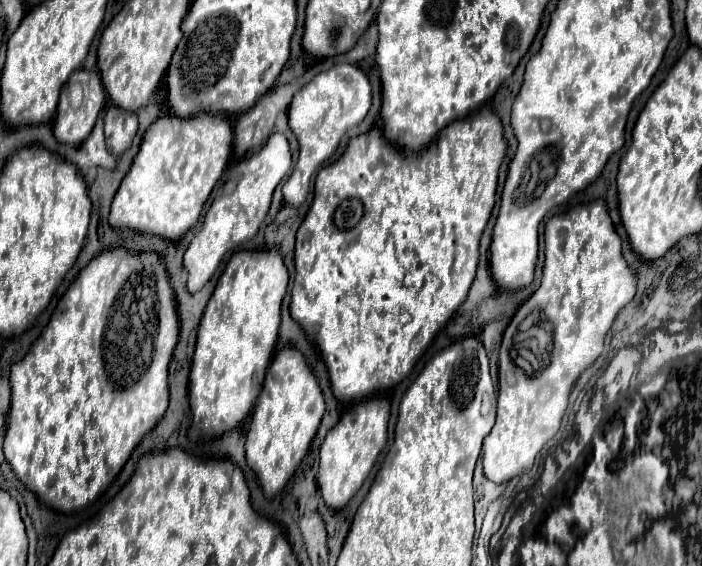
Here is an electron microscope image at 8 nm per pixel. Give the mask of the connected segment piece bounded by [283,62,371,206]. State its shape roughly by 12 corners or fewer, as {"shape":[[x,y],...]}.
{"shape":[[353,64],[317,74],[287,116],[299,160],[283,184],[301,206],[319,166],[371,108]]}

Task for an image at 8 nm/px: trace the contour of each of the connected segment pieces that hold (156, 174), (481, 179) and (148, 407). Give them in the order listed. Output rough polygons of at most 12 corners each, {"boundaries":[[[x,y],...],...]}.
{"boundaries":[[[161,114],[109,224],[171,242],[227,168],[229,118]],[[491,106],[317,174],[291,318],[337,400],[465,302],[509,146]],[[97,254],[11,370],[5,458],[71,512],[165,414],[163,256]]]}

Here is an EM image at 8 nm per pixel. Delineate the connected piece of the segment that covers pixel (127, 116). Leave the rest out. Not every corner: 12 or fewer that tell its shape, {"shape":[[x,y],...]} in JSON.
{"shape":[[107,106],[105,138],[121,156],[137,132],[137,114]]}

